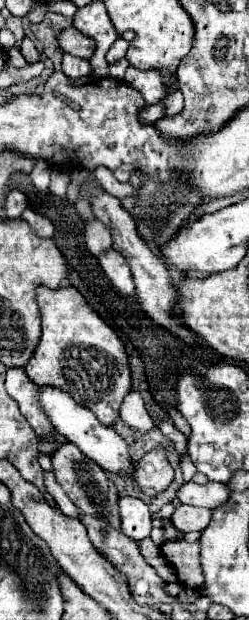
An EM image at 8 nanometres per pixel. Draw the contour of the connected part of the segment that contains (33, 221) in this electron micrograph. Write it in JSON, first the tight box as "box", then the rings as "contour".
{"box":[22,209,54,239],"contour":[[[26,209],[22,217],[30,223],[32,231],[38,233],[38,237],[46,237],[46,239],[52,239],[52,237],[54,237],[54,225],[52,225],[46,217],[34,213],[32,209]]]}

